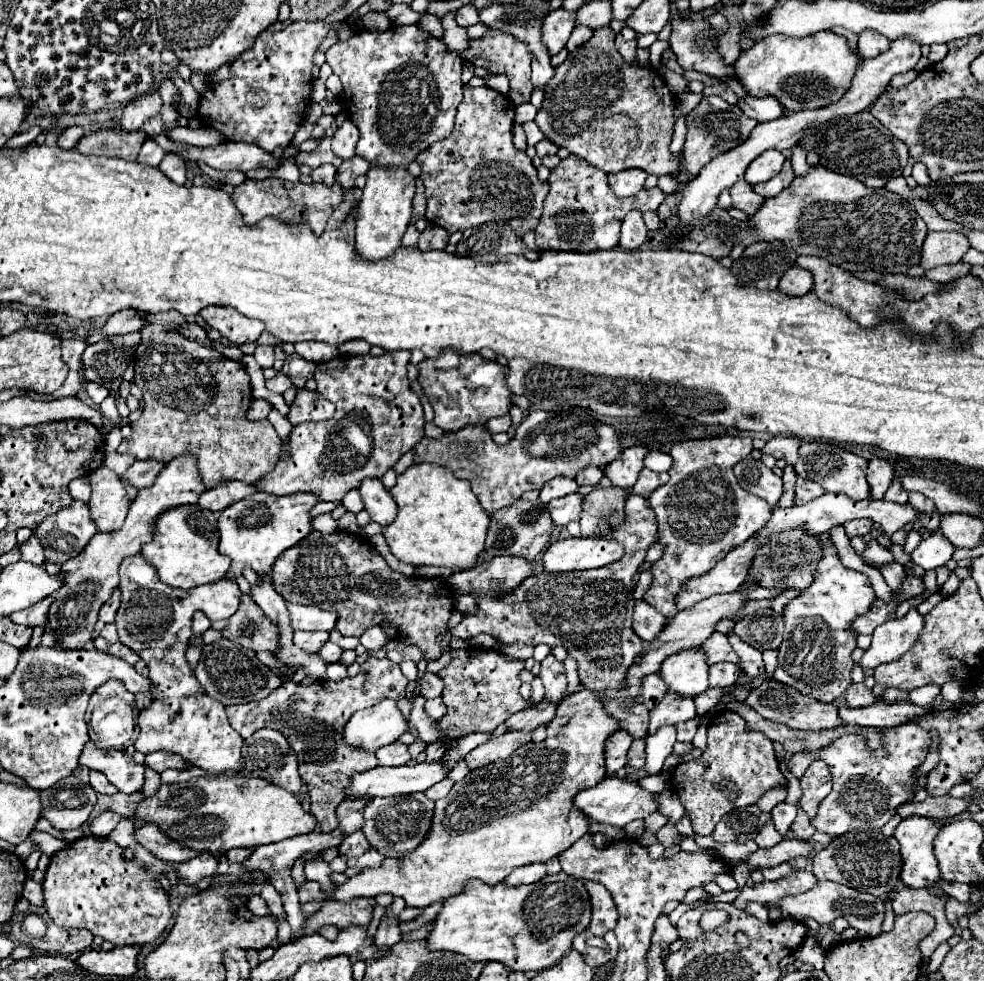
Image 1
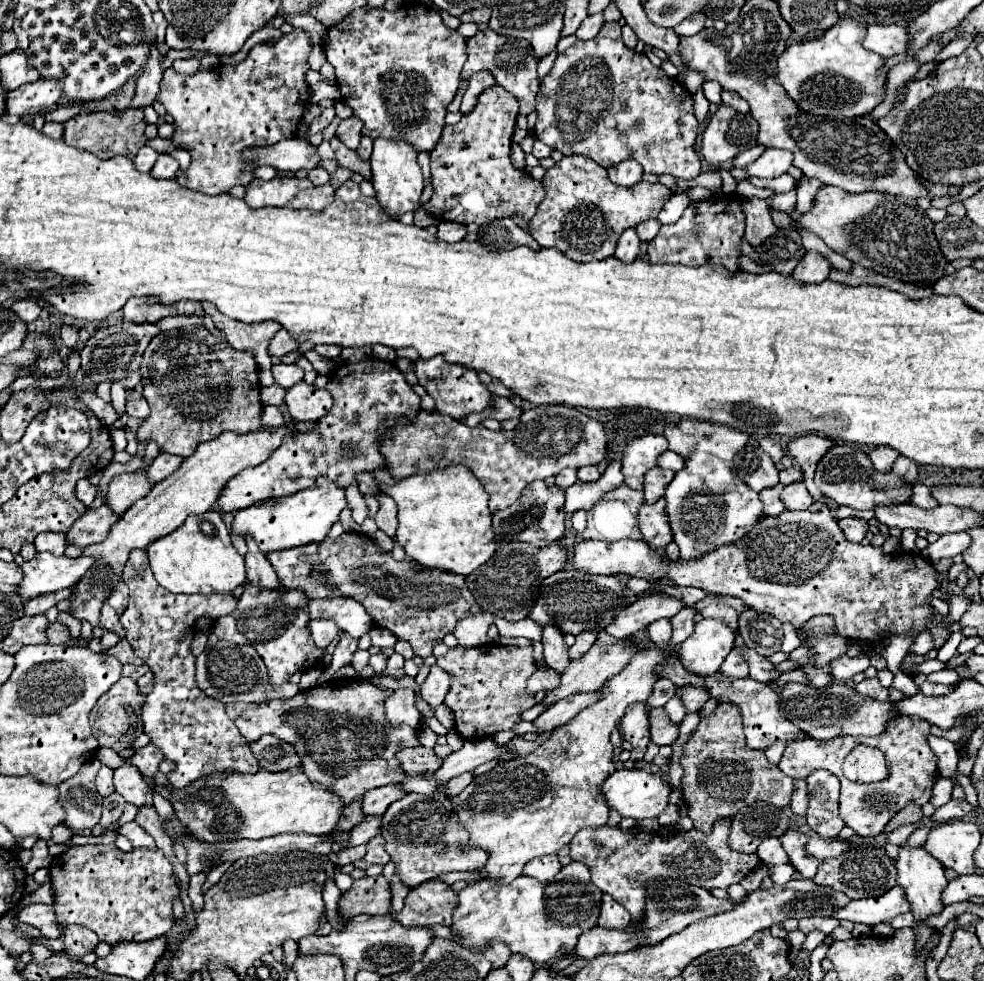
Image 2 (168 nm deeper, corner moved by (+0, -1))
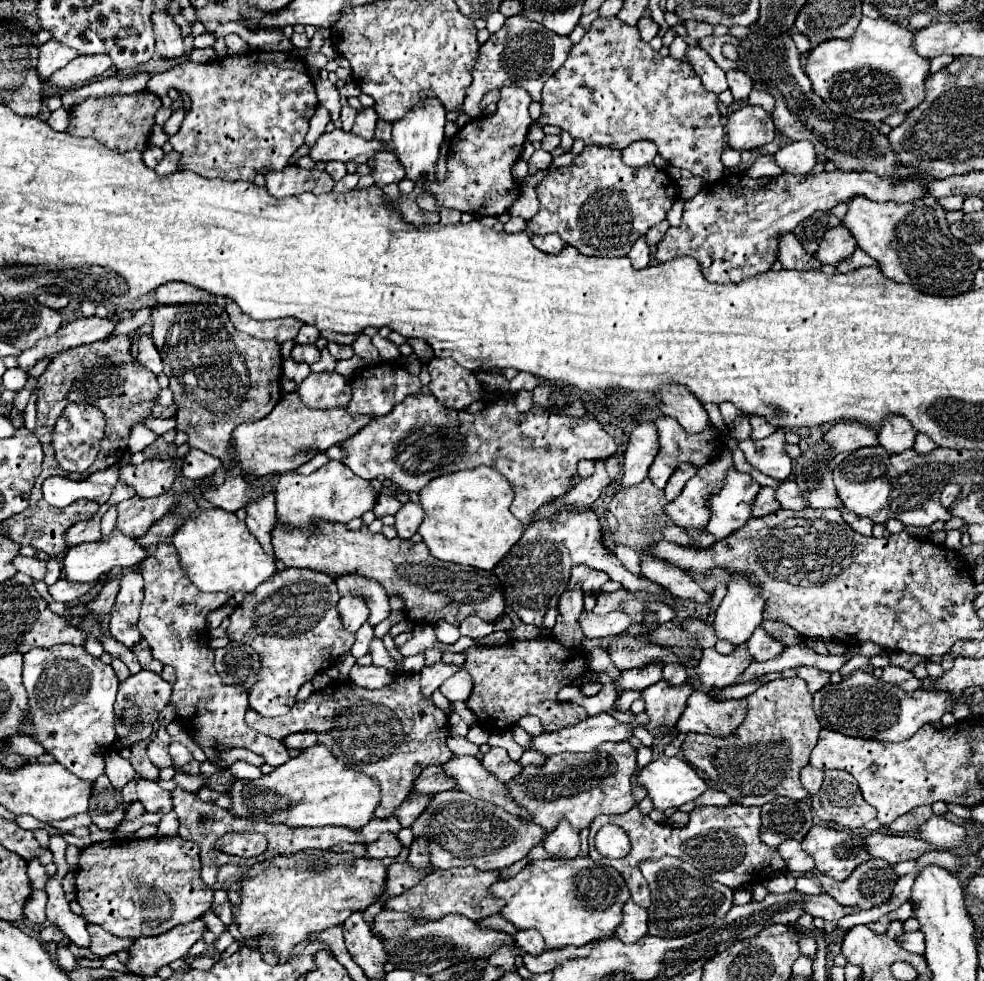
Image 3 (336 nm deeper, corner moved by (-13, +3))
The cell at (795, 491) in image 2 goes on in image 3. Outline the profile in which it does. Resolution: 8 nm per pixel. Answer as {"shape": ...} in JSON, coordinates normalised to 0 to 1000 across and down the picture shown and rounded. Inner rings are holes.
{"shape":[[[797,489],[789,497],[789,510],[791,510],[793,518],[803,518],[803,520],[821,516],[821,514],[815,514],[815,506],[811,506],[811,493],[807,493],[805,489]]]}

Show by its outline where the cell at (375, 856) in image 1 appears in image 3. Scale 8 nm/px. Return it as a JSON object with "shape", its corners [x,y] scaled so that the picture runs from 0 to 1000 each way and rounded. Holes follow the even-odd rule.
{"shape":[[[388,850],[382,858],[372,860],[372,875],[402,875],[409,866],[409,860],[404,858],[404,854],[400,850]]]}

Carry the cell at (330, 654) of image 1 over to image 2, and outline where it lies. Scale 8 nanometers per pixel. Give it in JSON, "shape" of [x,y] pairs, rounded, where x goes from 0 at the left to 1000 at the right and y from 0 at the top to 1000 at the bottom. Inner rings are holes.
{"shape":[[[351,648],[345,652],[340,665],[338,665],[338,673],[336,673],[336,679],[334,679],[334,685],[340,687],[347,679],[353,679],[357,675],[357,669],[359,665],[363,663],[363,652],[357,650],[357,648]]]}

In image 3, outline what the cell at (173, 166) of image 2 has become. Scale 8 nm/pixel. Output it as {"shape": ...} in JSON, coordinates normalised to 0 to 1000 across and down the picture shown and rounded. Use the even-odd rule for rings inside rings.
{"shape":[[[171,155],[169,159],[167,159],[167,163],[157,171],[159,173],[159,177],[161,179],[171,179],[171,177],[177,177],[179,173],[181,173],[181,163],[183,163],[183,159],[181,159],[181,155]]]}

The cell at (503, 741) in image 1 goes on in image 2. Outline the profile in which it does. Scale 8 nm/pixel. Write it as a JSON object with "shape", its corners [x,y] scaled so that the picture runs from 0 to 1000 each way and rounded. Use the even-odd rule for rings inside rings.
{"shape":[[[603,707],[578,709],[578,714],[570,714],[570,718],[562,718],[562,722],[554,724],[542,738],[548,746],[564,744],[566,740],[570,740],[570,738],[578,736],[582,730],[586,730],[586,726],[590,726],[590,722],[595,722],[595,718],[599,718],[599,714],[603,714]]]}

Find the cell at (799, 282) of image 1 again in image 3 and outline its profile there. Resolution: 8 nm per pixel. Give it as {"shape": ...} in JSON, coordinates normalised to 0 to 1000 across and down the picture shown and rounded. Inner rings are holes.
{"shape":[[[848,230],[839,236],[829,257],[835,269],[852,269],[854,265],[862,263],[870,255],[870,245],[858,230]]]}

